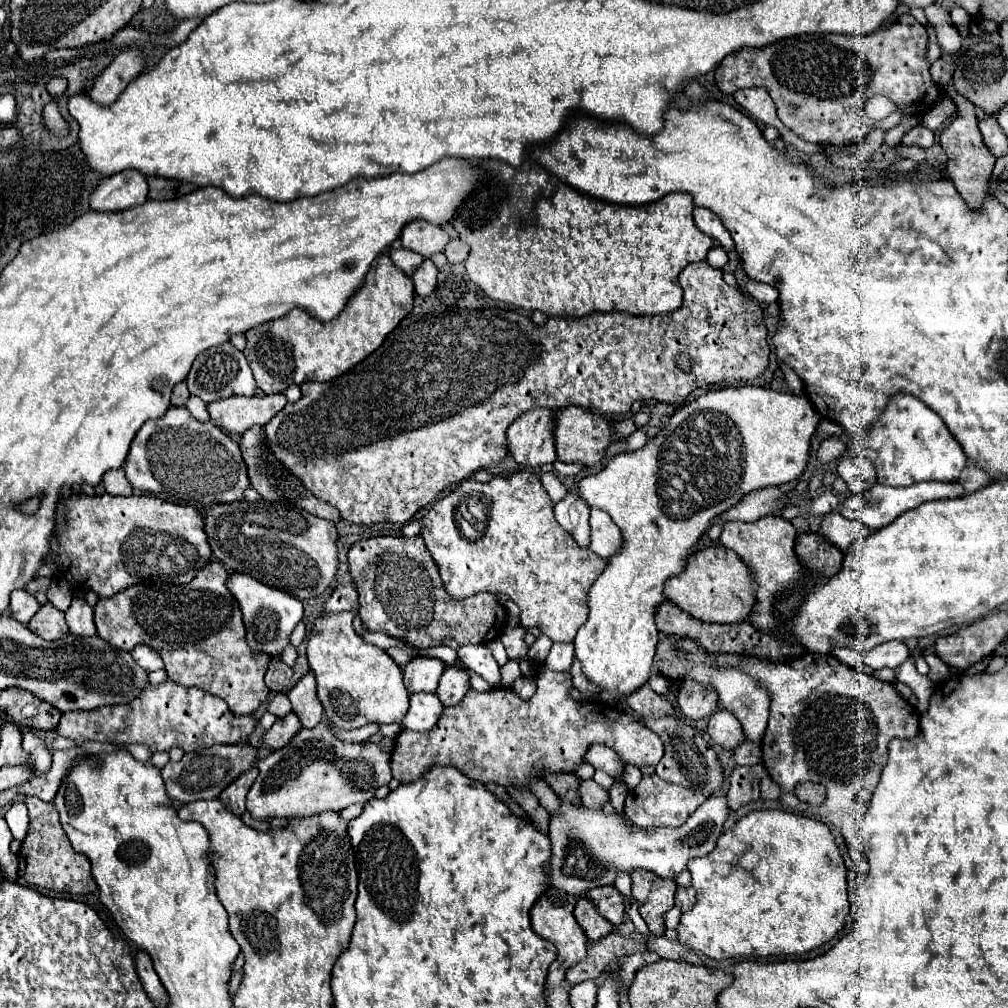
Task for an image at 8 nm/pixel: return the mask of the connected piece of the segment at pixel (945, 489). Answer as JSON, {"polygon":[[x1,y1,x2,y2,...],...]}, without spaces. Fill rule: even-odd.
{"polygon":[[921,482,919,486,907,486,907,490,899,490,899,488,891,488,891,486,883,486,883,484,876,483,867,492,851,494,841,504,841,514,845,518,863,522,871,530,881,530,887,524,891,524,899,514,903,514,907,510,913,510,913,508,921,506,923,502,947,500,947,498,959,498,959,496,963,496,963,490,959,490,957,482]]}

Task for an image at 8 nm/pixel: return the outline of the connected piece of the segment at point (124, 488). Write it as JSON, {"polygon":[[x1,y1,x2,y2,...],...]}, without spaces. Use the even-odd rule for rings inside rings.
{"polygon":[[121,468,119,470,109,470,103,476,103,484,105,484,107,494,111,494,111,496,131,496,133,494,133,488,131,488,131,484,125,478,125,472]]}

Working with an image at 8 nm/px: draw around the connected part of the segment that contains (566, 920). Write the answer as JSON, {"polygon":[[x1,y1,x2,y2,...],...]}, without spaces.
{"polygon":[[549,888,539,898,539,902,535,902,535,906,531,908,531,926,533,926,533,930,539,936,553,942,555,948,557,948,557,958,555,958,555,962,549,968,549,974,547,974,547,984,545,984,547,990,555,990,565,980,567,968,575,966,577,962,581,962,587,956,587,934,583,932,583,928,577,924,577,920,573,916,575,902,577,902,575,896,569,896,567,892,557,890,557,888]]}

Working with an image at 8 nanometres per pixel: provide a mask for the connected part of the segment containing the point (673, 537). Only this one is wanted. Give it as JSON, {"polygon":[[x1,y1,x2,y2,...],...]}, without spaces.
{"polygon":[[759,386,719,388,677,408,659,434,641,450,617,454,599,474,581,478,579,496,589,506,605,510,623,534,619,552,607,558,603,574,587,592,589,616,575,636,575,658,581,662,585,676,603,688,601,698,605,702,615,702,617,696,627,696,649,680,659,642,655,614,667,600,663,592,665,582,685,570,687,558,693,552,691,548,719,514,733,508,753,490,781,486,803,474,809,460,811,436,819,420,821,416,805,396]]}

